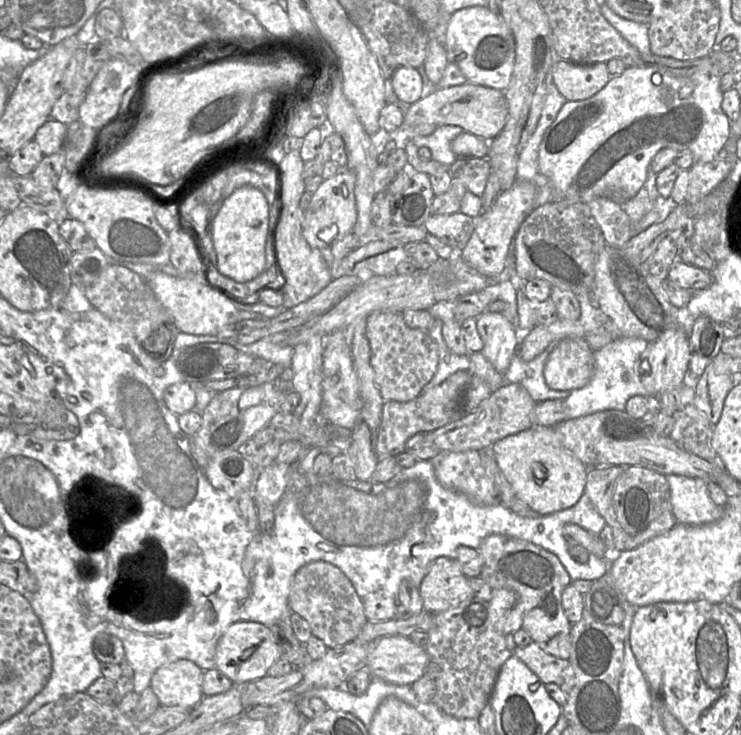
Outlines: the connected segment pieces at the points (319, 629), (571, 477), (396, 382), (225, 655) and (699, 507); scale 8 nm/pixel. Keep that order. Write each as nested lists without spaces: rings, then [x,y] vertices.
[[[325,561],[308,563],[296,572],[288,603],[291,612],[302,616],[309,623],[312,635],[322,640],[328,649],[354,641],[368,621],[362,599],[350,580],[338,567]]]
[[[533,426],[499,440],[492,455],[515,495],[539,515],[570,508],[584,494],[588,468],[561,445],[553,427]]]
[[[379,311],[366,318],[366,336],[375,382],[384,402],[417,398],[435,375],[439,363],[438,346],[428,332],[408,327],[402,313]]]
[[[236,621],[228,626],[217,643],[215,668],[230,678],[234,684],[238,684],[266,676],[269,668],[280,658],[279,646],[269,626],[254,621]]]
[[[665,475],[671,491],[671,510],[679,524],[704,525],[718,521],[724,514],[724,507],[716,505],[711,499],[707,481],[702,478],[686,477],[682,475]]]

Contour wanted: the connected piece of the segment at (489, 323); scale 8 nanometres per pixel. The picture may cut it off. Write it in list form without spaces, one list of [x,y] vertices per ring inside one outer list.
[[[487,309],[477,317],[477,330],[484,343],[481,354],[504,374],[521,344],[521,331],[501,313]]]

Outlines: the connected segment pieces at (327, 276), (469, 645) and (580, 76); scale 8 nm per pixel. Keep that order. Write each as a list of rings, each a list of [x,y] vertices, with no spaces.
[[[290,150],[279,163],[282,176],[282,212],[274,233],[274,246],[279,266],[277,278],[281,280],[278,291],[283,294],[283,307],[291,308],[318,295],[332,280],[330,269],[317,248],[312,248],[302,234],[305,212],[299,202],[305,192],[302,176],[304,161],[300,150]]]
[[[474,597],[444,612],[434,613],[425,650],[429,663],[425,676],[436,683],[432,702],[455,718],[477,719],[488,704],[501,667],[512,656],[506,636],[494,628],[494,612],[489,602]]]
[[[560,59],[553,72],[553,83],[568,101],[592,97],[609,82],[610,78],[607,64],[604,62],[580,65]]]

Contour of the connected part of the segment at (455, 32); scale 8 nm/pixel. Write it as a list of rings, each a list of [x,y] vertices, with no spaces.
[[[488,6],[461,8],[451,14],[444,37],[444,47],[447,51],[449,62],[454,62],[458,65],[467,79],[466,83],[479,84],[502,91],[508,88],[516,56],[515,37],[505,20],[499,14],[490,10]]]

